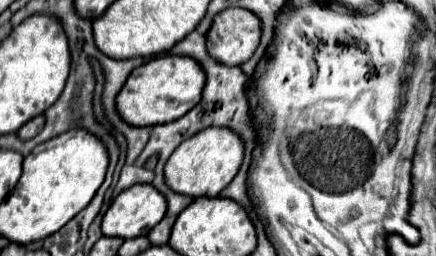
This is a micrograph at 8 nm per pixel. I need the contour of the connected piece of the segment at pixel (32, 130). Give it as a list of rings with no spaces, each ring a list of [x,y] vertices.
[[[43,115],[33,117],[31,121],[27,121],[27,125],[23,125],[23,127],[19,129],[19,137],[21,137],[21,139],[31,139],[31,137],[35,137],[35,135],[43,129],[43,125],[45,125],[45,117],[43,117]]]

